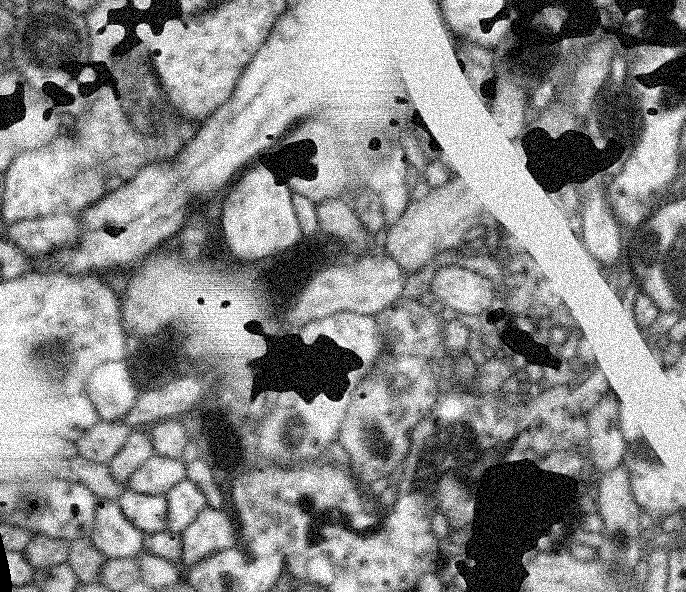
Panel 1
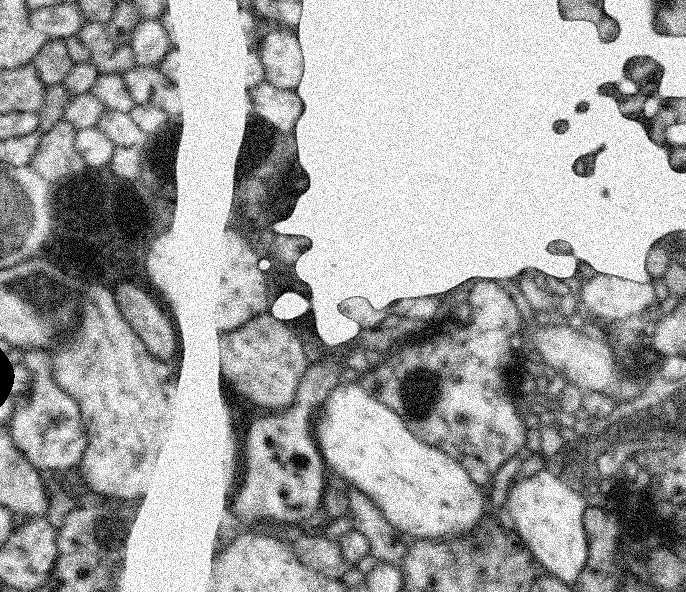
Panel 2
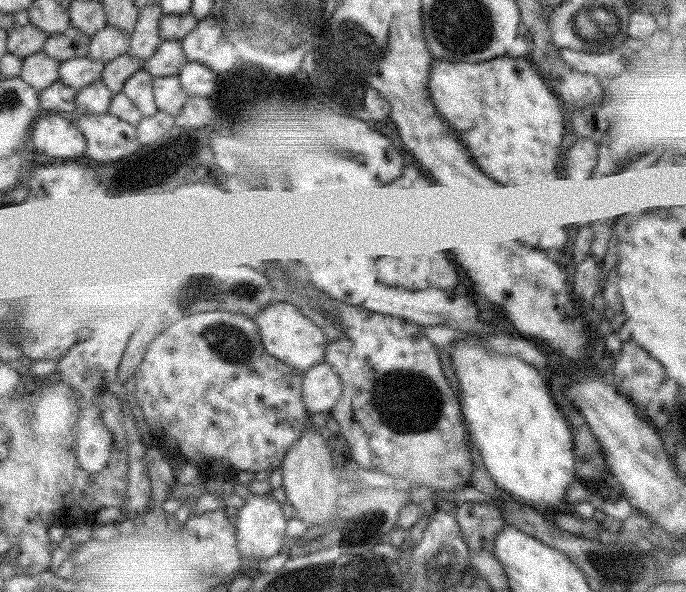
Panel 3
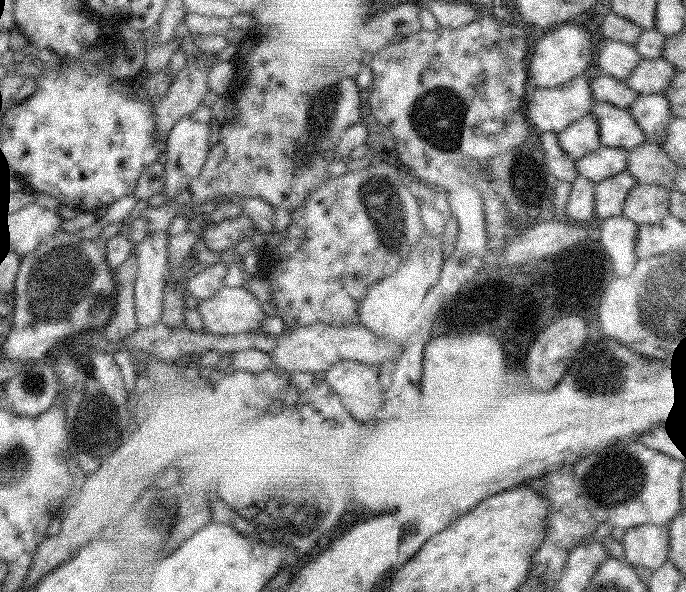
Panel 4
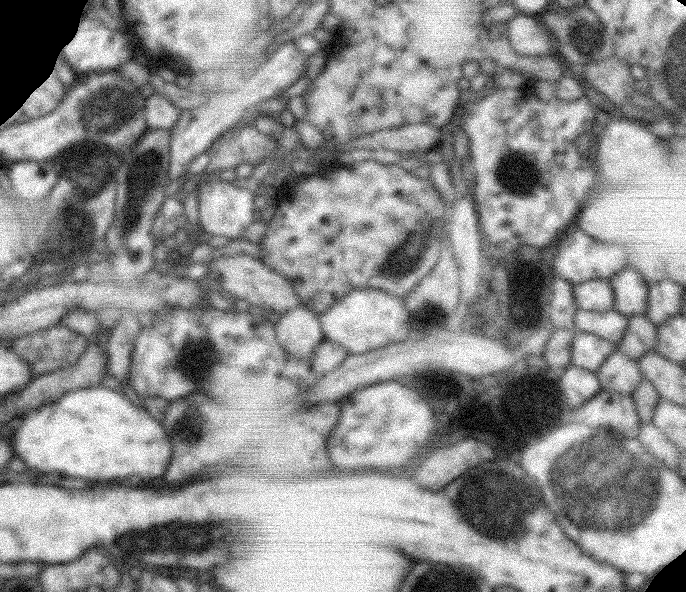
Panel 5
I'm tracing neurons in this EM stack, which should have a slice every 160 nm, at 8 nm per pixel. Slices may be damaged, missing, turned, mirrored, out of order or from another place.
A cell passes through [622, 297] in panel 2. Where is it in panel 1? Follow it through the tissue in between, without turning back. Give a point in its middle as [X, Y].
[460, 290]

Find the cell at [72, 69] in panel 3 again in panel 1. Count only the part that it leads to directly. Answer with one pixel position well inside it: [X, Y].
[116, 534]

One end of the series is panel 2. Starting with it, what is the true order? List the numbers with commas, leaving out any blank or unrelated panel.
2, 3, 5, 4, 1

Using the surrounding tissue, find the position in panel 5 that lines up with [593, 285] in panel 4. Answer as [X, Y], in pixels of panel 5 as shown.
[531, 423]

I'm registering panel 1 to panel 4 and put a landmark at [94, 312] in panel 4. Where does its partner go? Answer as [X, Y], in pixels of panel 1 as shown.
[651, 237]

